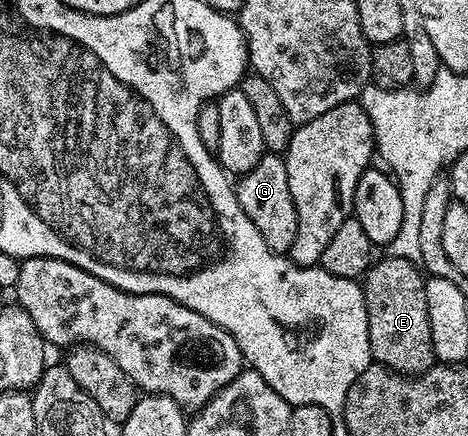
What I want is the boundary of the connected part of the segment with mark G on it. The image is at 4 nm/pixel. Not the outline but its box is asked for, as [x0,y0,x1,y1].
[236,154,296,253]

